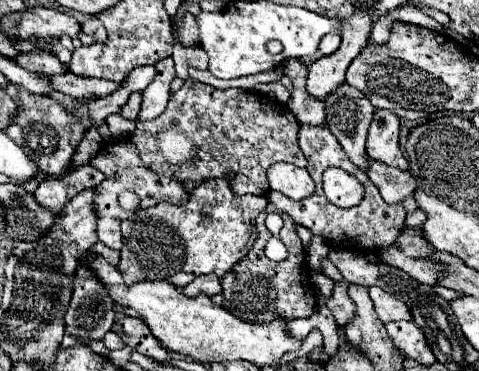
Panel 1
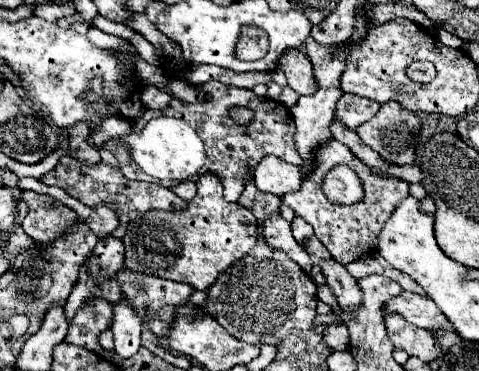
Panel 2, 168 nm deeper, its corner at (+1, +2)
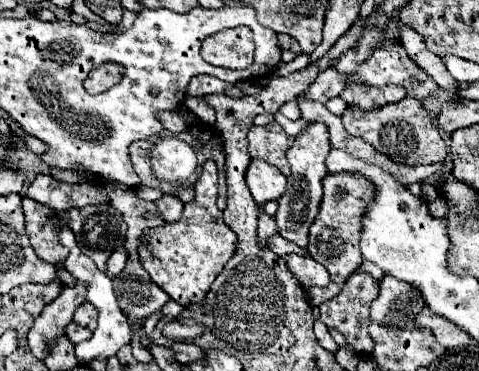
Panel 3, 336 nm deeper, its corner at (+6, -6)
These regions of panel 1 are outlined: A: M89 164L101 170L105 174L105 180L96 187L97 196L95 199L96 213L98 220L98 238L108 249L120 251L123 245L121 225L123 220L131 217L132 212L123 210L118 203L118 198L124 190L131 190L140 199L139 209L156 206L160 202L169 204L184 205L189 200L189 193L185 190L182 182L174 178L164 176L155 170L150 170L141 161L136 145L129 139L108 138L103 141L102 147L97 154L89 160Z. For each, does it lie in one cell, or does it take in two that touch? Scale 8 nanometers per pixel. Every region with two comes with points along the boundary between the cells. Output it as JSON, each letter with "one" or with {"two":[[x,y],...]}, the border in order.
{"A":"one"}

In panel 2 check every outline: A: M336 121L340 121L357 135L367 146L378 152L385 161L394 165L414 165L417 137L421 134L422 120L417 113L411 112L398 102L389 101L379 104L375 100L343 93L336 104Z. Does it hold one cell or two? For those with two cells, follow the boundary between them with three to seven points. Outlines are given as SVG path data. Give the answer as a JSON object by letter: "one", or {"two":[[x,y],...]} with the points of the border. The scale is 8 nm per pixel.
{"A":{"two":[[381,104],[374,114],[369,119],[363,121],[356,130]]}}

